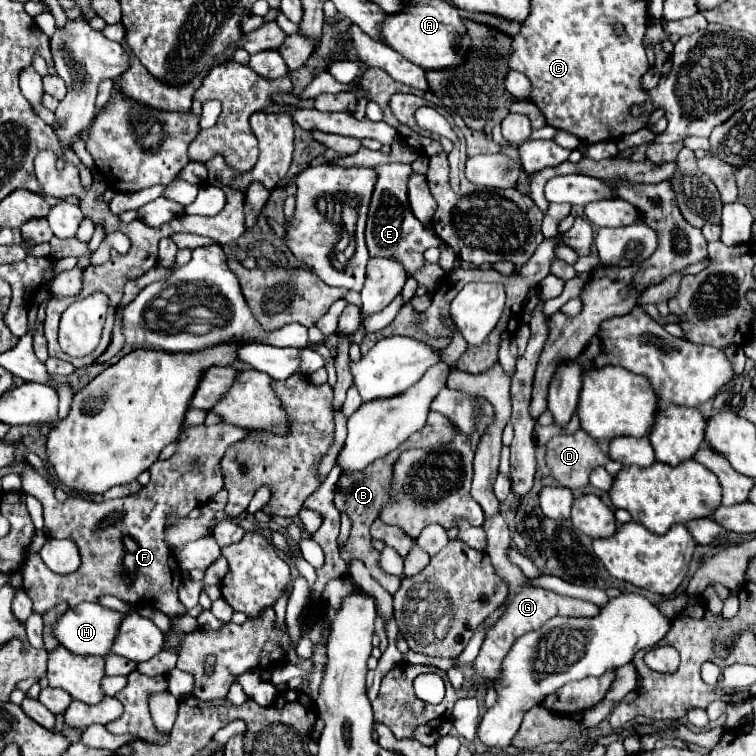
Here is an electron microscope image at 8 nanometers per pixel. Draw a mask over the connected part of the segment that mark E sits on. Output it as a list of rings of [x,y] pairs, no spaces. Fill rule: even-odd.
[[[381,164],[373,168],[377,174],[375,190],[369,204],[369,216],[367,216],[367,228],[365,228],[365,240],[369,248],[369,256],[389,256],[393,260],[399,260],[407,272],[407,276],[413,276],[423,268],[425,258],[423,252],[431,247],[439,247],[440,238],[436,238],[431,232],[425,232],[423,224],[415,220],[415,214],[411,212],[411,206],[407,204],[407,178],[411,174],[409,164]]]

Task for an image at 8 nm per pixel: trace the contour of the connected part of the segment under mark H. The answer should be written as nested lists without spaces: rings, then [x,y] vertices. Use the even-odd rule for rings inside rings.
[[[81,602],[75,608],[69,608],[55,624],[53,634],[57,636],[59,644],[69,648],[75,654],[93,654],[93,656],[107,656],[111,652],[111,644],[115,642],[115,636],[119,632],[119,624],[129,614],[135,614],[137,608],[129,606],[127,612],[119,612],[115,608],[105,608],[95,602]]]

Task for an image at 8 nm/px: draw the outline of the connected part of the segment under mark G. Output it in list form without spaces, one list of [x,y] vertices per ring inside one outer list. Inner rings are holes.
[[[495,516],[491,520],[485,520],[483,524],[485,532],[487,532],[487,554],[493,562],[493,568],[495,572],[499,572],[499,576],[503,576],[507,580],[507,586],[509,586],[509,596],[505,600],[505,610],[501,614],[501,618],[491,626],[487,628],[485,632],[485,638],[483,638],[483,644],[481,644],[481,650],[477,654],[477,658],[473,660],[473,670],[477,676],[483,676],[483,678],[495,678],[499,676],[501,672],[501,664],[503,664],[503,658],[507,656],[507,652],[511,650],[513,642],[527,634],[527,632],[533,632],[535,628],[543,626],[543,622],[555,618],[555,616],[575,616],[575,618],[591,618],[591,616],[597,616],[597,612],[601,610],[599,606],[587,602],[587,600],[577,600],[577,598],[567,598],[567,596],[559,596],[551,590],[545,590],[545,588],[539,588],[539,586],[531,586],[529,584],[529,578],[521,572],[519,566],[515,566],[511,560],[509,560],[509,546],[511,546],[511,532],[509,532],[509,526],[507,522],[501,518],[501,516]]]

